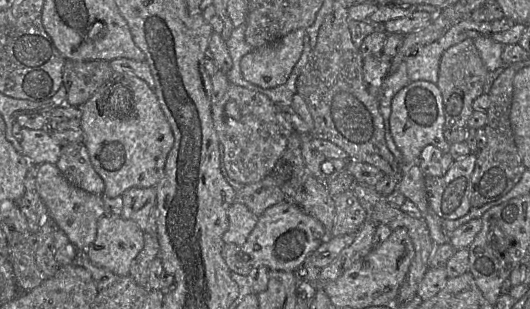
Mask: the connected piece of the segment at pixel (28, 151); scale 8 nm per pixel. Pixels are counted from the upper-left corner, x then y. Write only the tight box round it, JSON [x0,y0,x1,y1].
[20,128,62,165]

